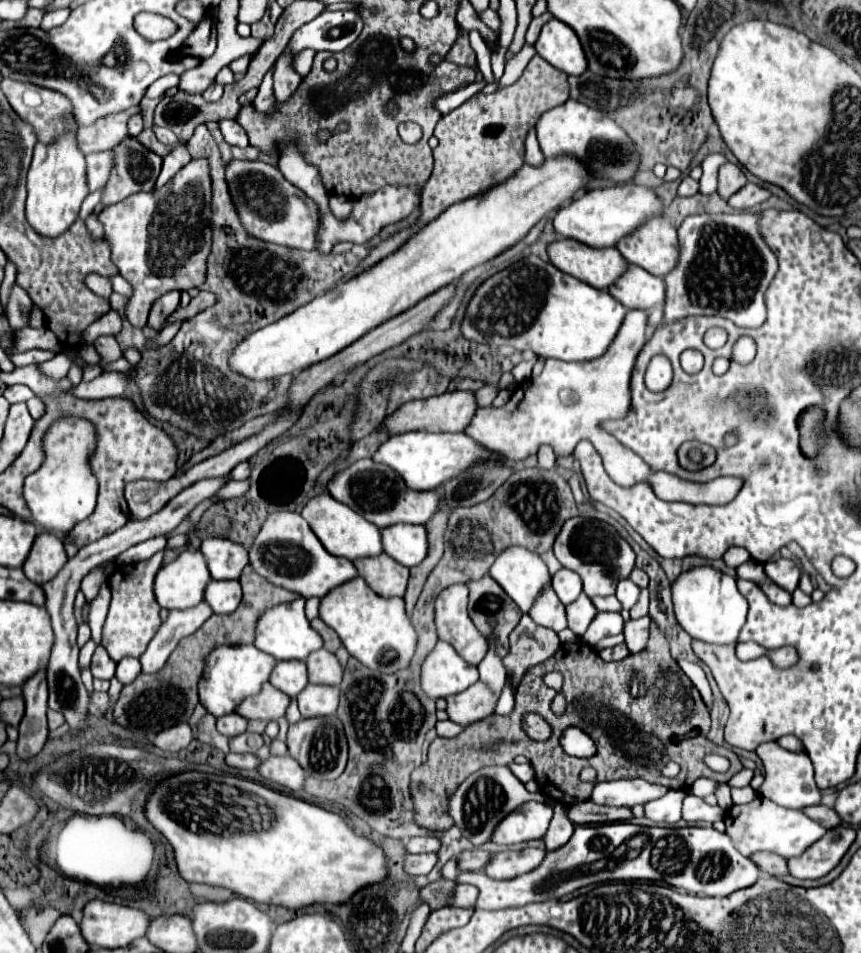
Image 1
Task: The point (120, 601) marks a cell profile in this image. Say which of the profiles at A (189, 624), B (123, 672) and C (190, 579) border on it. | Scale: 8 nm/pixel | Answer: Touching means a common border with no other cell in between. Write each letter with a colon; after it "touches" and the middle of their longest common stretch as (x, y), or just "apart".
A: touches (150, 639)
B: touches (128, 655)
C: touches (153, 584)

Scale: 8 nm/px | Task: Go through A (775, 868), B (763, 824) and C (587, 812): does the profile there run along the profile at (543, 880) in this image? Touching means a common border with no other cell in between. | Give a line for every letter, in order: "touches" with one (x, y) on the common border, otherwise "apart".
A: touches (757, 865)
B: touches (735, 845)
C: touches (600, 823)

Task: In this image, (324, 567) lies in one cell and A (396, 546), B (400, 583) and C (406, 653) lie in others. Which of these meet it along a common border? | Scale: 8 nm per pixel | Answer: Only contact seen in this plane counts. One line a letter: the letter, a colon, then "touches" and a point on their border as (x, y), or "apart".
A: apart
B: touches (356, 568)
C: touches (338, 585)

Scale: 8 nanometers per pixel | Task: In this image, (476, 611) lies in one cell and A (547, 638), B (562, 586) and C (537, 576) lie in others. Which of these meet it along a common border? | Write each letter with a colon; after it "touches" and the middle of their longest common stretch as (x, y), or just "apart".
A: touches (508, 637)
B: apart
C: touches (506, 593)

